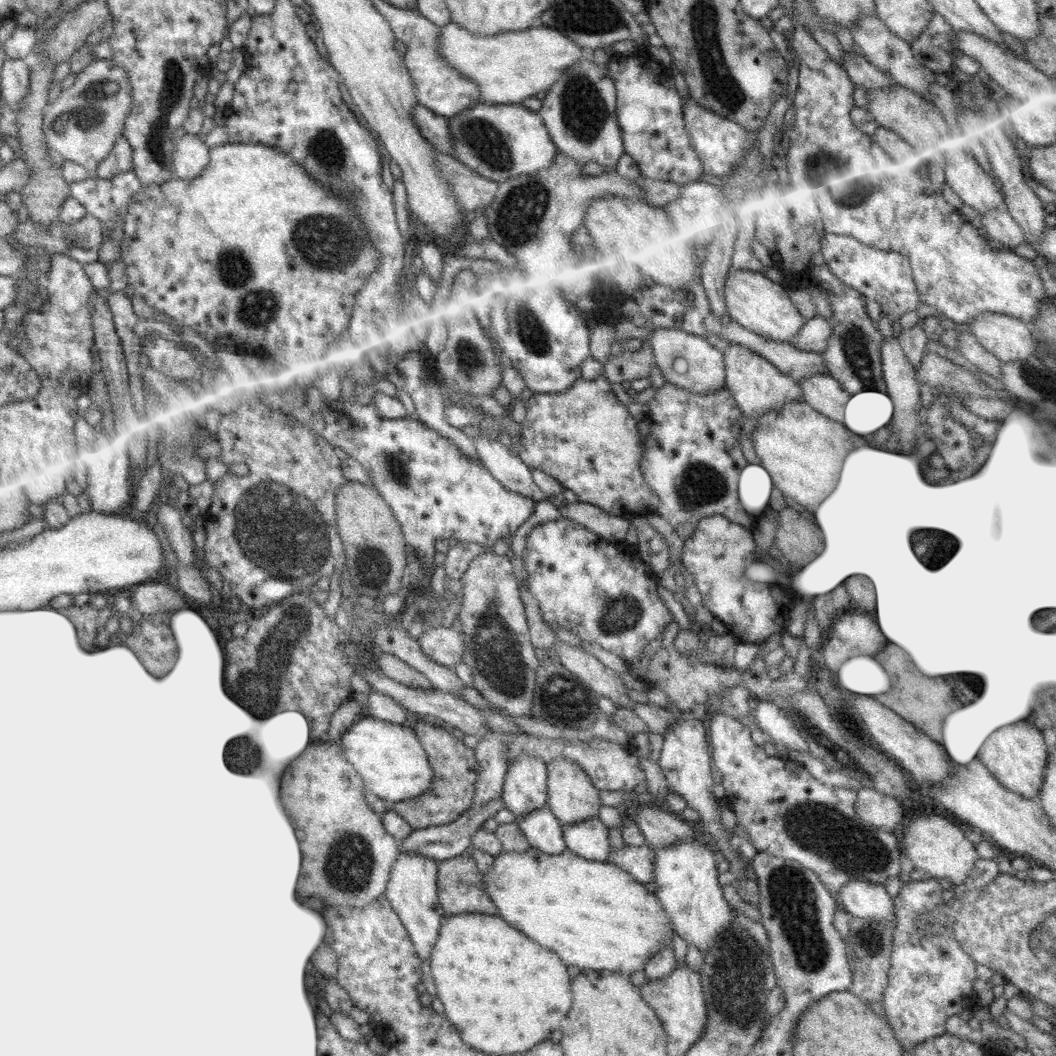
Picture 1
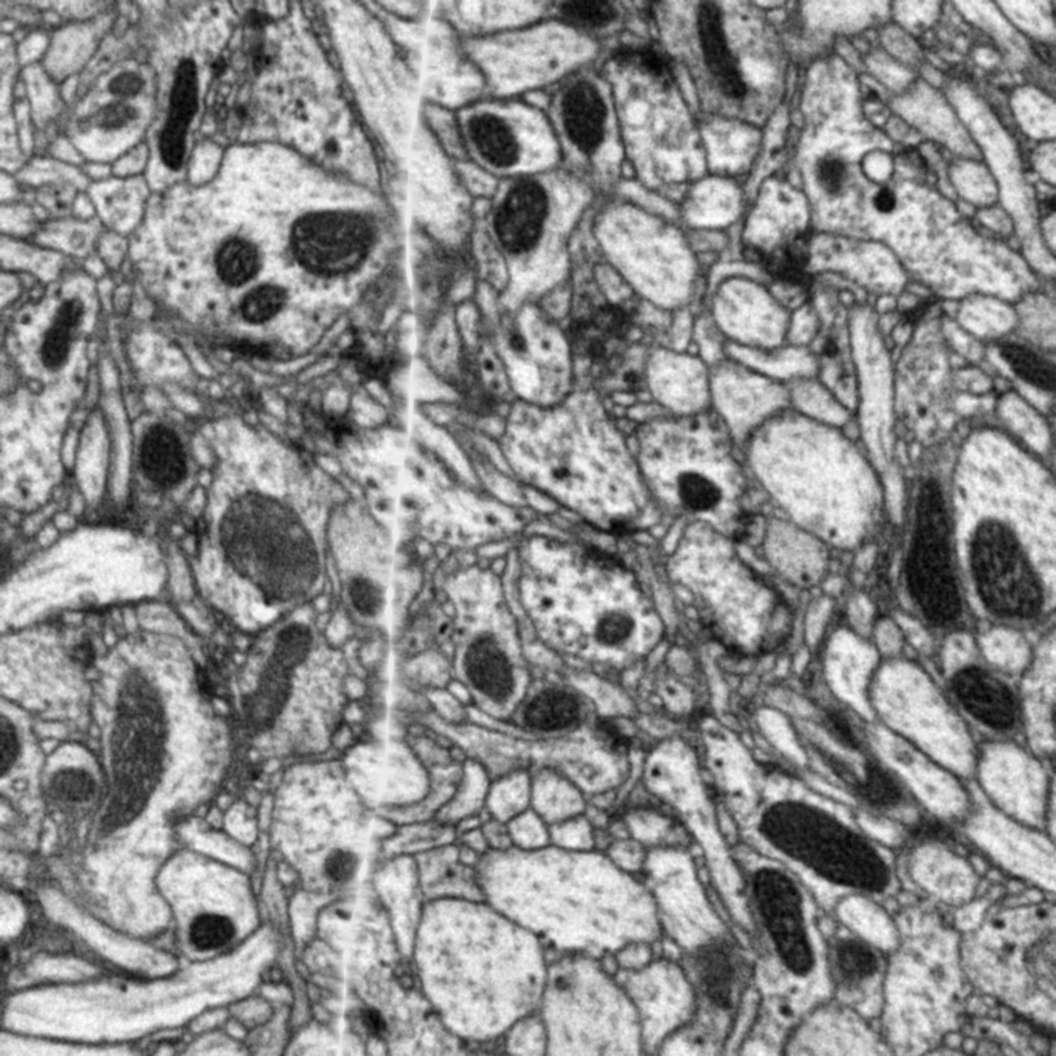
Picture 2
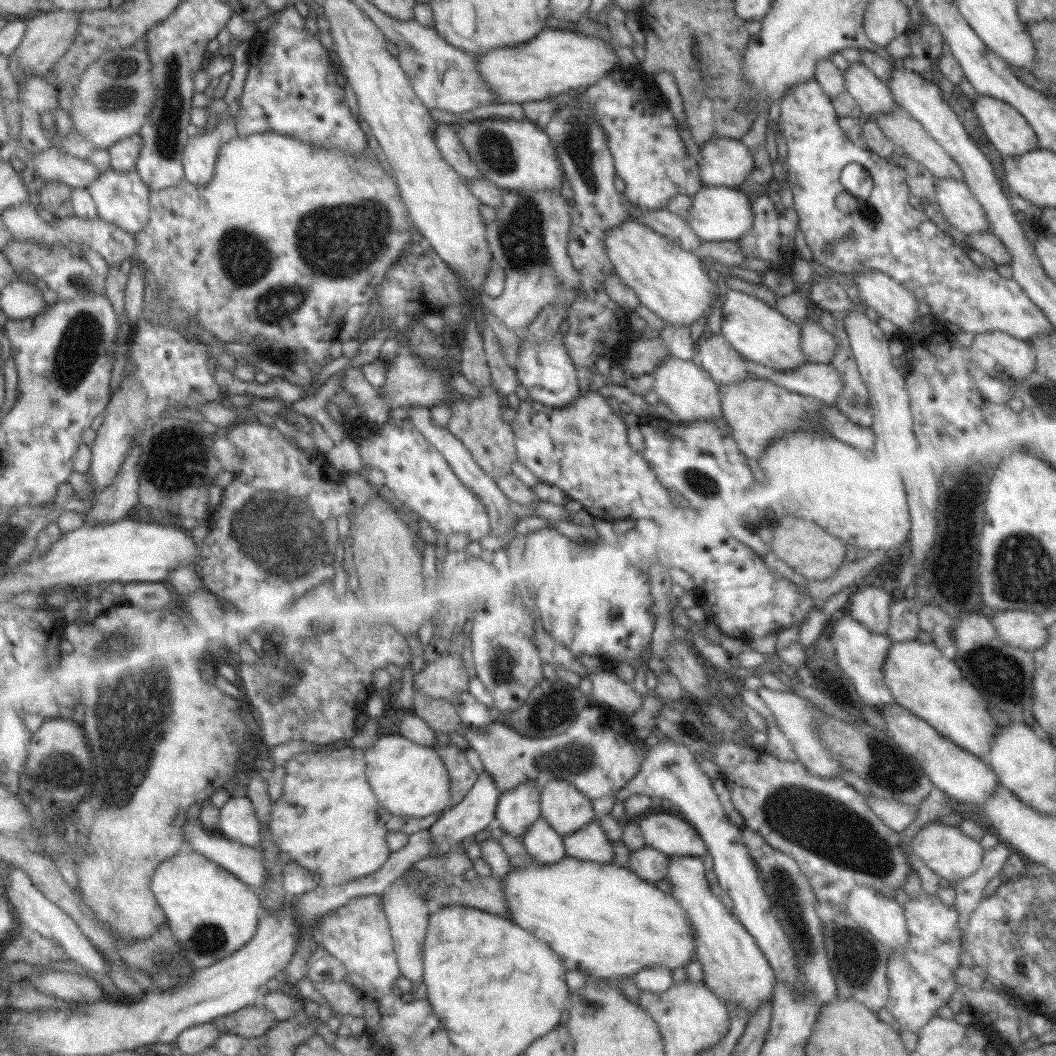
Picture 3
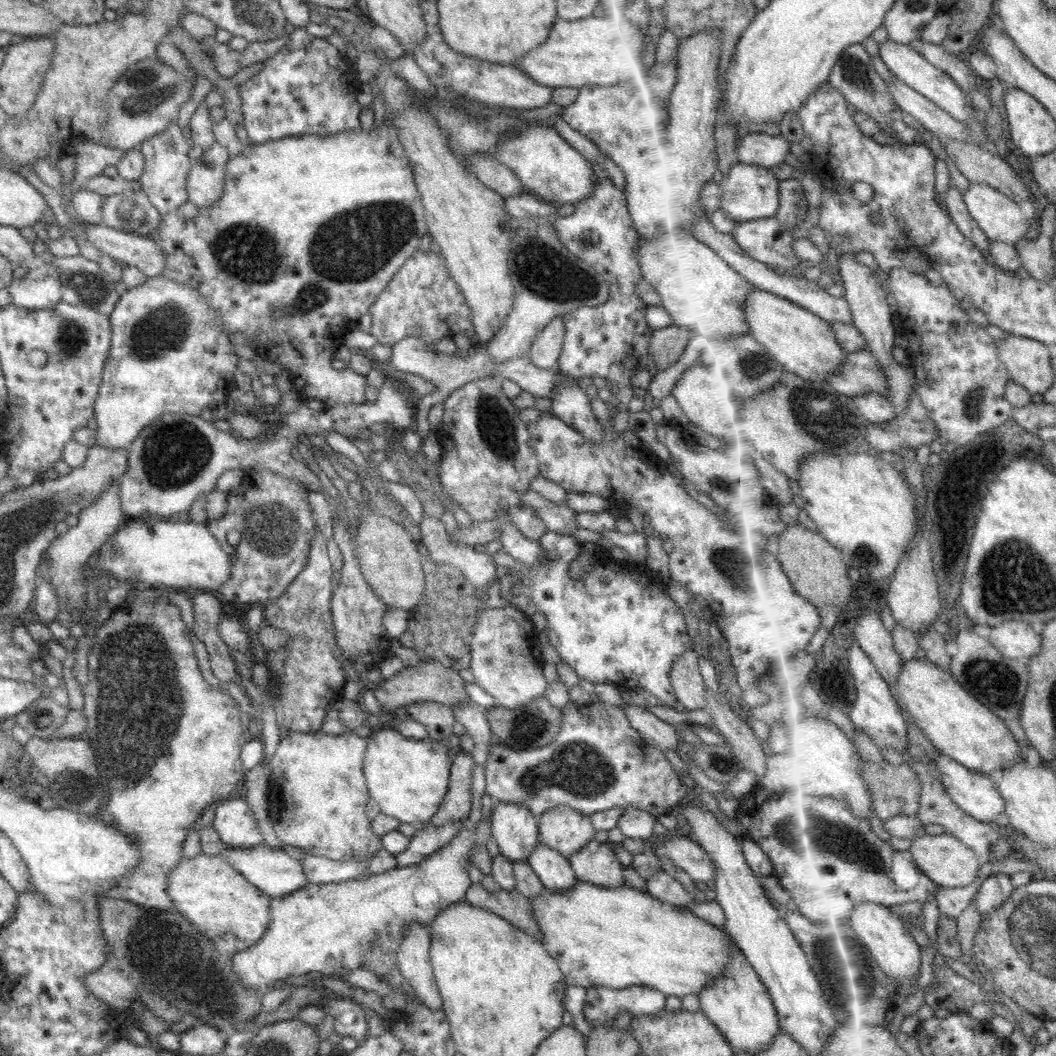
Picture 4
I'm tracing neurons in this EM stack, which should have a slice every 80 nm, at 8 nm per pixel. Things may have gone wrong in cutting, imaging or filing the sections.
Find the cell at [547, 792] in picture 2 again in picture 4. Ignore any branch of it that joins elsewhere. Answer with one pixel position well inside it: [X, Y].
[563, 830]

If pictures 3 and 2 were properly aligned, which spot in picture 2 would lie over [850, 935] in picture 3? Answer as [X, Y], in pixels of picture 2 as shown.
[844, 947]

